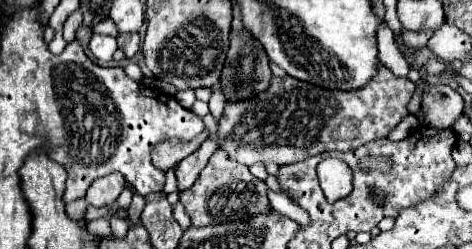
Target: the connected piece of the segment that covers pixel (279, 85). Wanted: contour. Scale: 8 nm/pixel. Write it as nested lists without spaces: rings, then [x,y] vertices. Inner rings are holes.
[[[383,62],[377,64],[377,74],[373,82],[361,90],[319,90],[313,84],[301,82],[297,78],[273,76],[269,82],[269,90],[261,94],[253,94],[253,98],[245,98],[243,102],[225,102],[223,116],[219,120],[219,146],[237,162],[245,166],[253,166],[255,162],[275,162],[279,166],[299,162],[311,158],[315,154],[327,151],[353,150],[359,146],[381,138],[407,116],[407,102],[415,92],[415,84],[407,76],[395,76]]]

